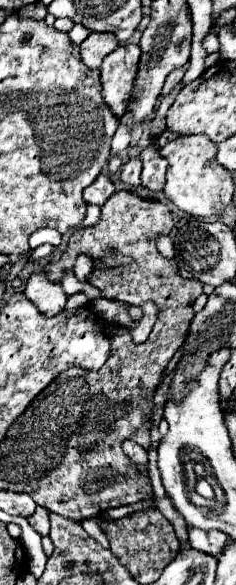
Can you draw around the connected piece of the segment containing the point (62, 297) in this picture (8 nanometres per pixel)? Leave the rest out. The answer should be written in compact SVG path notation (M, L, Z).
M42 268L30 274L24 292L36 304L36 308L42 310L42 314L46 316L58 314L68 300L62 284L50 280Z

